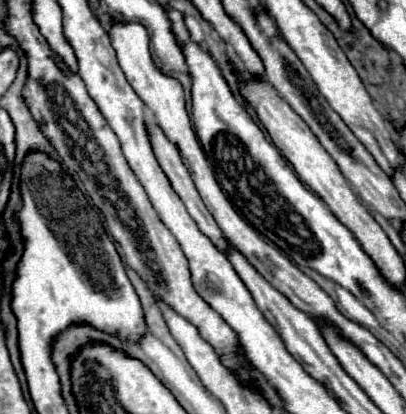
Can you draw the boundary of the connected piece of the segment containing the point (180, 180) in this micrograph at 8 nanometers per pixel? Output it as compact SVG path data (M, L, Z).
M147 124L147 134L149 134L149 142L151 142L151 148L155 152L155 158L159 162L159 166L163 168L163 172L167 174L173 190L179 194L179 198L183 200L183 204L187 206L189 214L193 216L193 220L197 222L197 226L201 228L201 232L205 236L211 238L211 242L221 250L225 252L227 248L227 242L221 234L221 230L217 228L217 222L213 220L213 216L209 214L209 210L205 208L185 164L181 162L181 156L177 152L177 146L173 142L169 142L169 138L165 136L165 132L157 126L157 124Z

